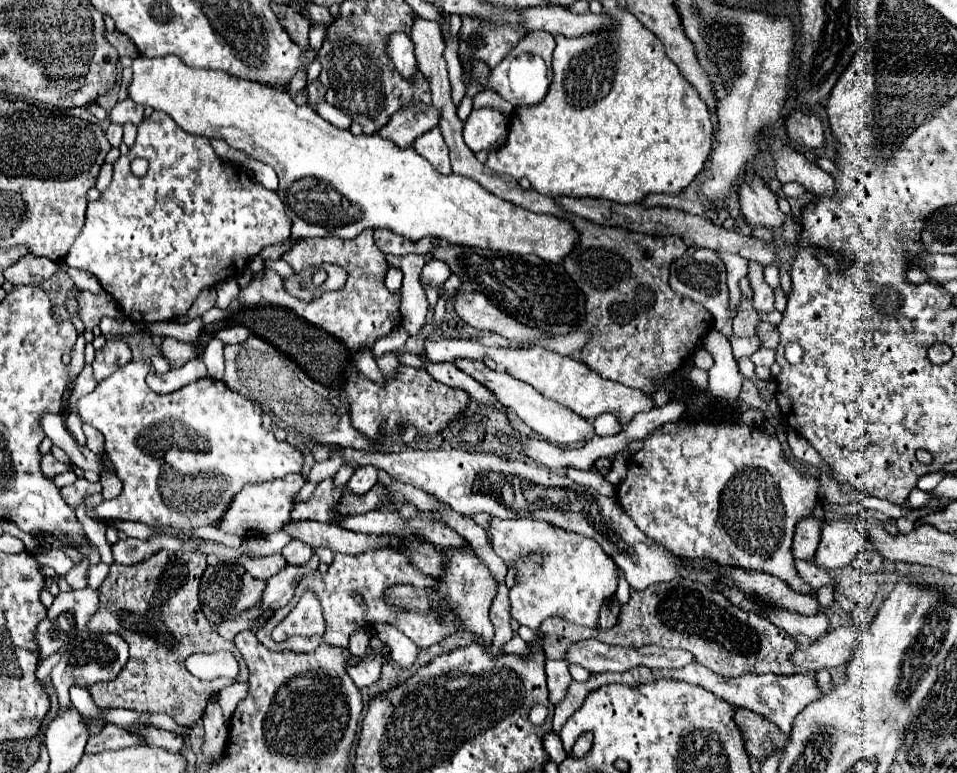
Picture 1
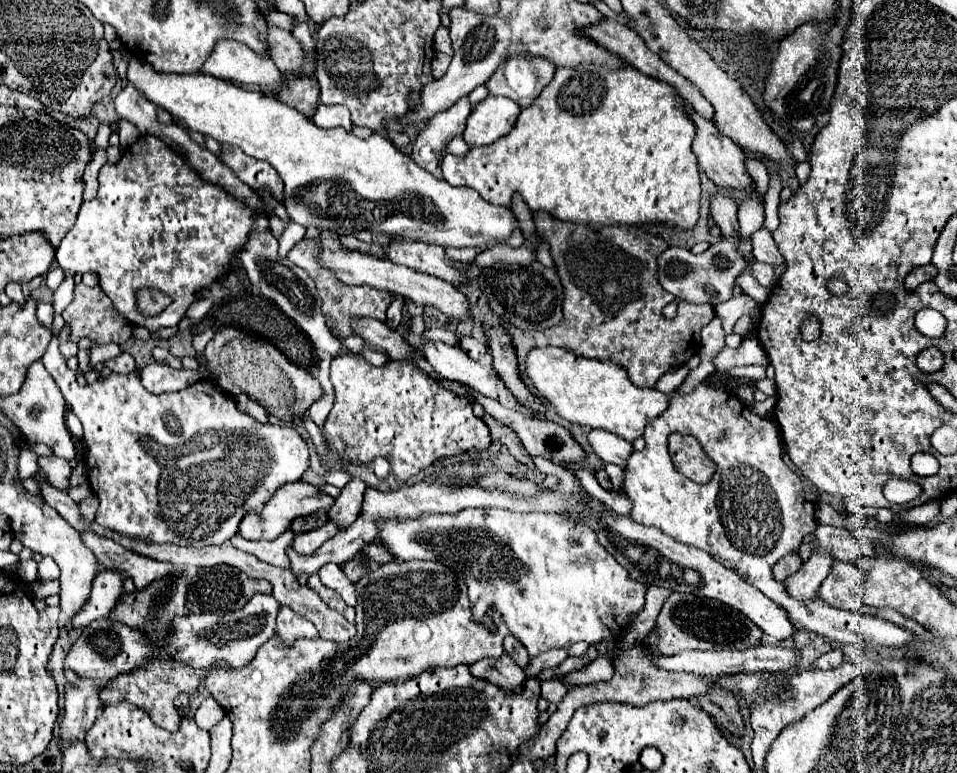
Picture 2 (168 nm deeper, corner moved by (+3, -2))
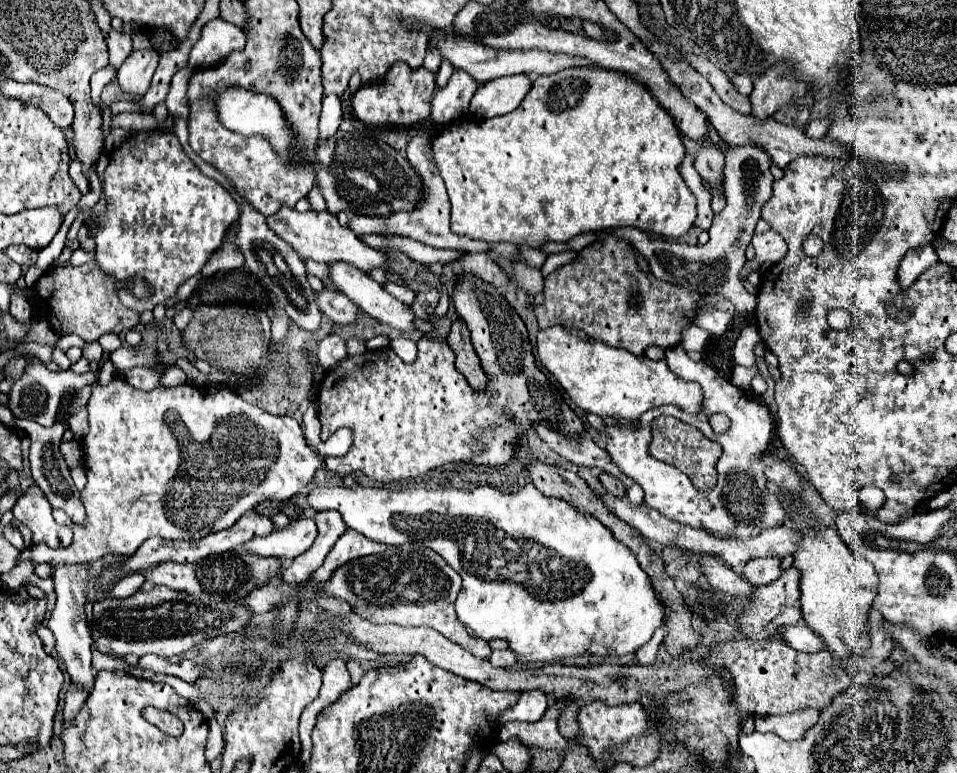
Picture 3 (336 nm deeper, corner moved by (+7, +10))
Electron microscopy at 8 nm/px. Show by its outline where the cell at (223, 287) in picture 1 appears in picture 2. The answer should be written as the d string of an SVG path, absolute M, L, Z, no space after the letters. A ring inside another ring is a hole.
M197 299L197 301L193 301L193 303L189 305L187 317L189 317L191 321L201 321L211 307L213 307L213 299Z

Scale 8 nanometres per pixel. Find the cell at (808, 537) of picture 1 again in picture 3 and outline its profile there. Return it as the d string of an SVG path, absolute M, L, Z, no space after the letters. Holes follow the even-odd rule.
M753 559L745 565L743 577L753 585L767 585L781 575L781 559Z

